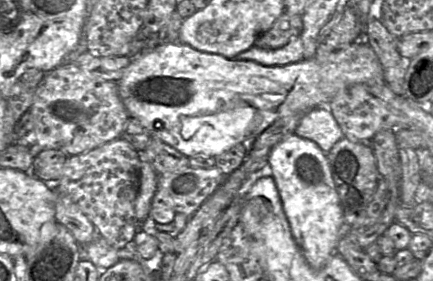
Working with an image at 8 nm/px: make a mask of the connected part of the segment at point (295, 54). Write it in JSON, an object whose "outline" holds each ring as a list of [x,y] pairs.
{"outline":[[[294,36],[283,47],[265,49],[256,45],[236,55],[236,60],[251,60],[264,66],[284,66],[303,60],[304,48],[299,36]]]}

